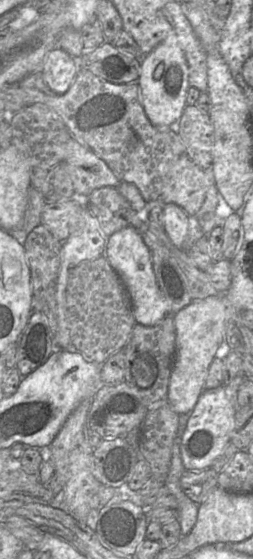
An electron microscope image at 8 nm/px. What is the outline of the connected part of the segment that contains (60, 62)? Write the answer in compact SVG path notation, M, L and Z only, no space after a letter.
M56 46L47 53L40 73L53 92L64 94L72 84L78 69L78 60Z

